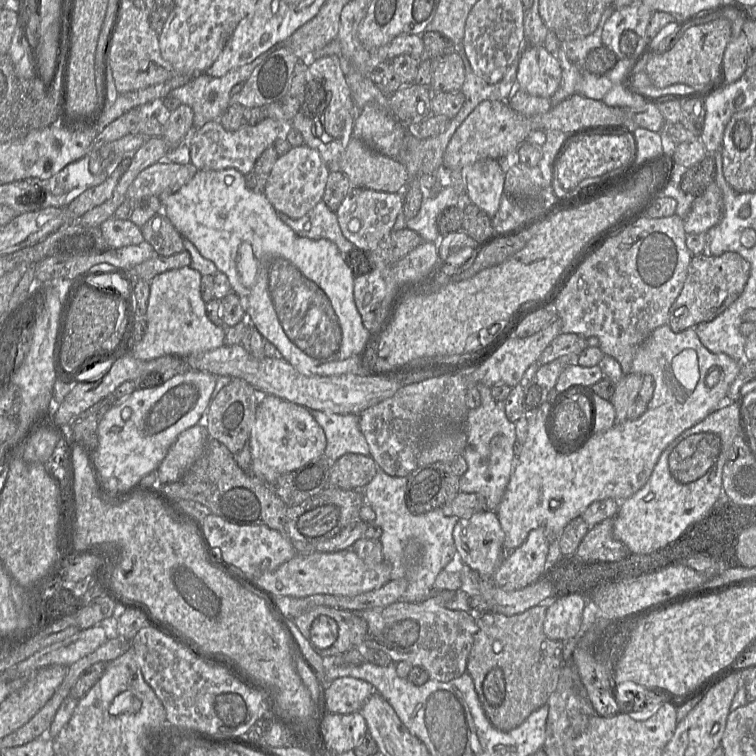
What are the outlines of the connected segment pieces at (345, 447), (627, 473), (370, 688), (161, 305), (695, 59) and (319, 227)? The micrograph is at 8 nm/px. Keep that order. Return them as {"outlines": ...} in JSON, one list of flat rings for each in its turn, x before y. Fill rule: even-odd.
{"outlines":[[[314,409,309,410,311,415,325,432,327,445,324,456,329,458,333,463,347,453,361,454,367,456,370,455,368,442,359,426,359,415,336,414]],[[668,324,662,325,656,328,637,348,631,365,631,372,644,375,651,375,655,380,655,389,653,392,653,397,650,402,647,404,646,411,637,419,629,420,627,419,624,422,617,422,612,428,601,432,591,434,587,440,573,450,568,450,564,448,564,444,559,444,559,447,556,445,556,442,553,439,550,439,546,433,545,420,537,420,536,412,532,412,526,415,528,422,527,429,527,439,526,441,519,446,518,456,515,457,515,465,512,469,509,483,506,487,505,493,502,497,501,502,497,506,495,512,498,516,499,522,505,534,504,539,504,551,507,554,508,552,519,547,527,538,531,530,538,528,543,528,548,536,549,542,553,540,553,537,558,537,564,527,575,517,582,515,585,509,594,501,603,500,607,498,612,498,618,502,626,500,634,495,639,489,641,489,649,480,651,473,661,455,663,450,674,441,680,434,685,430,693,427,697,423,704,420,709,414,715,410,725,407,735,401,730,401,727,397,727,393,731,384,736,379,740,371,741,363,734,360,728,355,725,354,714,354,704,347,701,343,697,333,694,328,686,329,680,333,674,332]],[[351,677,337,678,323,687,328,713,342,715,358,712,377,692,373,685]],[[191,267,168,270,155,276,150,282,147,311,144,317,147,329,140,342,126,355,148,361,165,355,187,358,219,348,225,344,225,326,214,325,207,316,201,297,202,275]],[[717,19,705,25,693,25,686,29,670,50,647,60,646,73,656,87,690,85,707,88,721,83,723,57,731,38,732,24,728,19]],[[323,200,299,219,292,219,283,213,278,213,278,216,299,236,314,240,327,239,333,242,342,255,356,248,345,238,336,213,330,210]]]}

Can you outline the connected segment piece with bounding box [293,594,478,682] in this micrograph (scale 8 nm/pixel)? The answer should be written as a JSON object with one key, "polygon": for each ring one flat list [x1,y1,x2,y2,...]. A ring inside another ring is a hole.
{"polygon":[[441,594,418,603,399,601,370,610,348,611,318,606,295,618,293,622,321,657,343,654,352,648,378,649,385,652,392,662,406,661,412,667,424,668,429,673,430,679,439,682,449,682,466,672,468,656,478,631,476,615,446,608]]}

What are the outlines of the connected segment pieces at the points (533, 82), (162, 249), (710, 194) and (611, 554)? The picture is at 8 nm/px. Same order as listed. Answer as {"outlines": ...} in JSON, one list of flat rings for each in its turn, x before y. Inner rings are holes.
{"outlines":[[[544,46,524,48,517,70,518,89,550,99,559,89,561,81,560,63]],[[162,212,156,213,141,228,144,240,161,256,172,256,184,250,183,237]],[[714,182,693,201,690,212,684,218,684,229,687,234,708,232,719,223,723,212,722,194]],[[614,517,589,527,574,556,580,560,621,561,629,555,627,547,615,537]]]}

